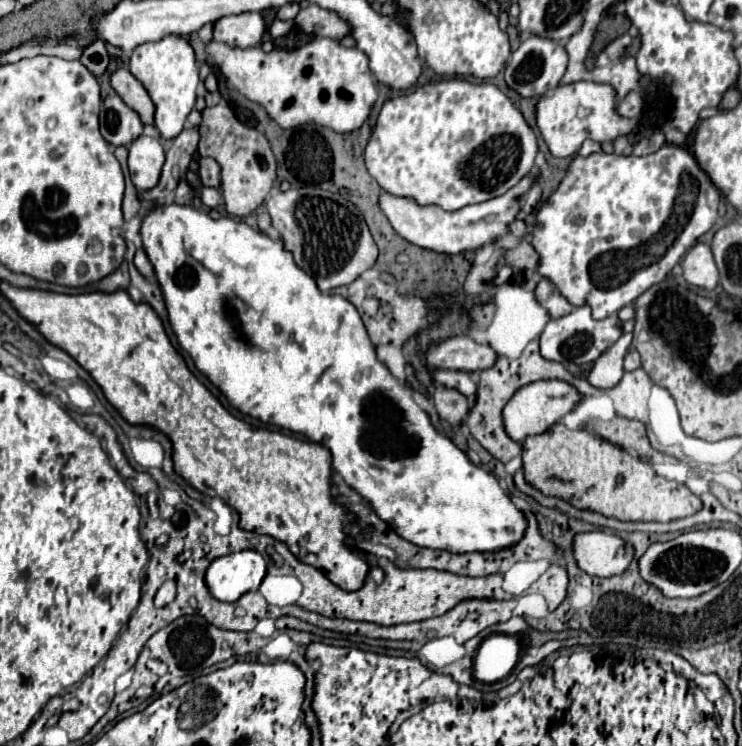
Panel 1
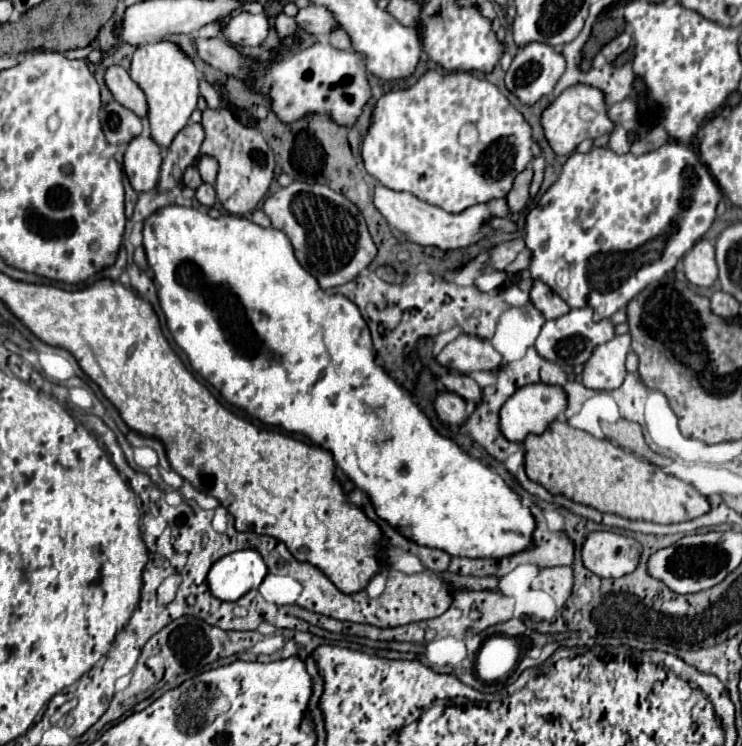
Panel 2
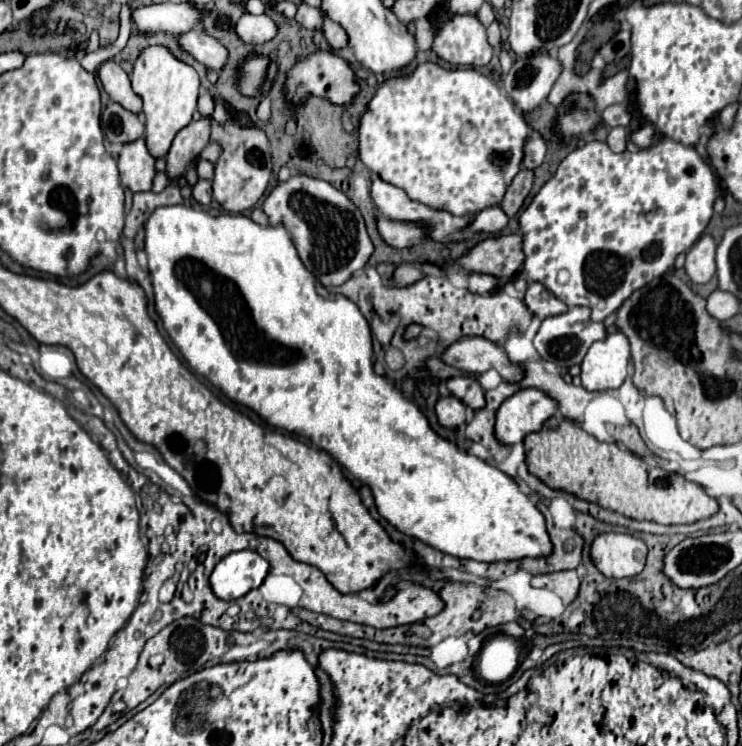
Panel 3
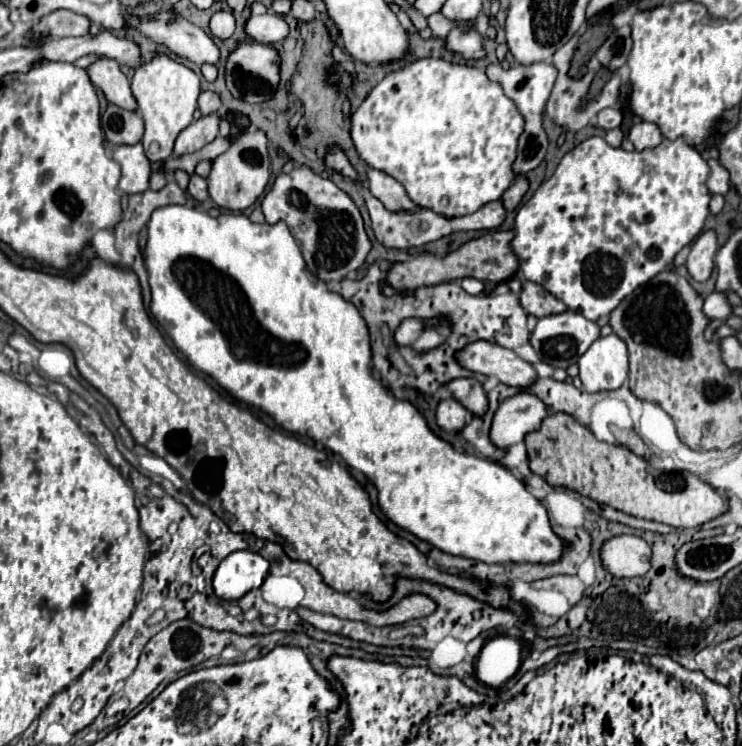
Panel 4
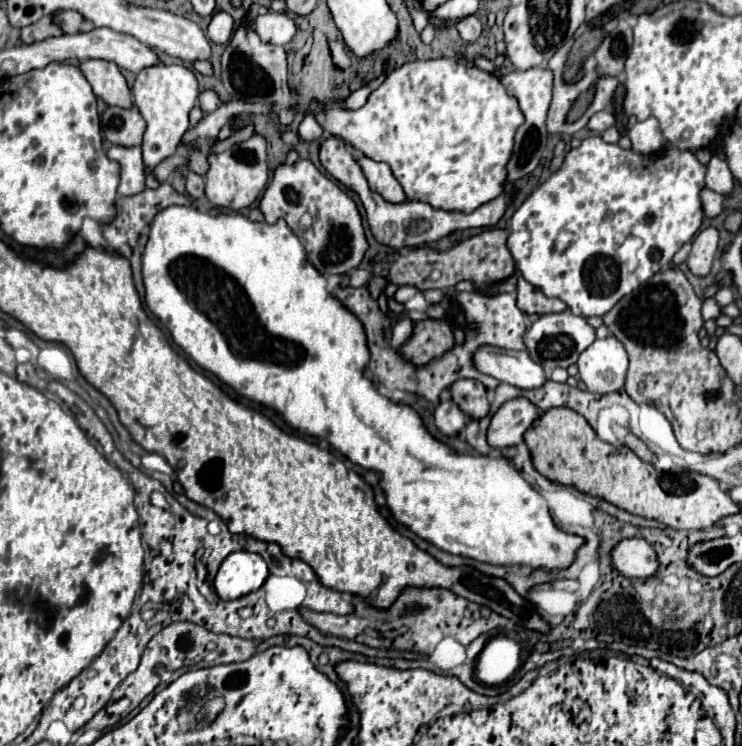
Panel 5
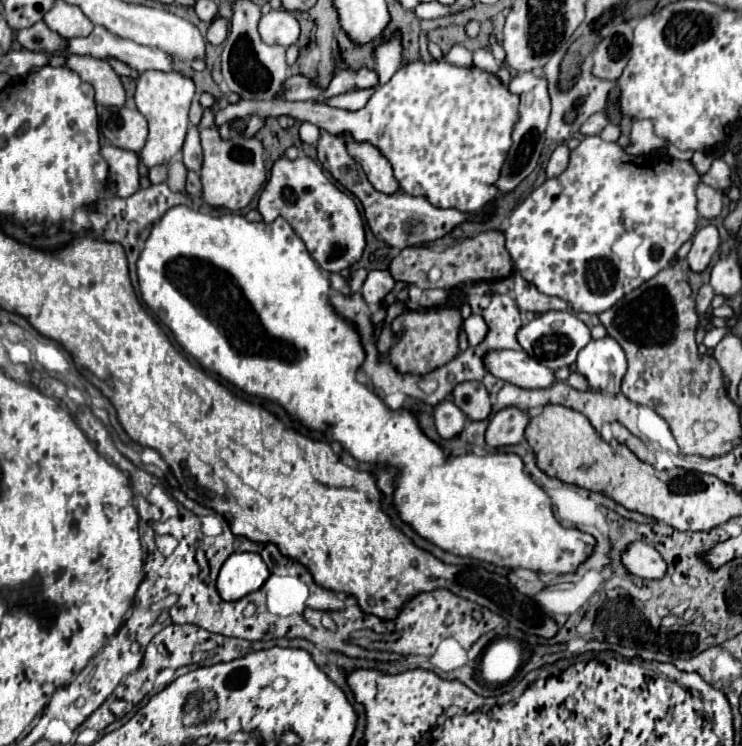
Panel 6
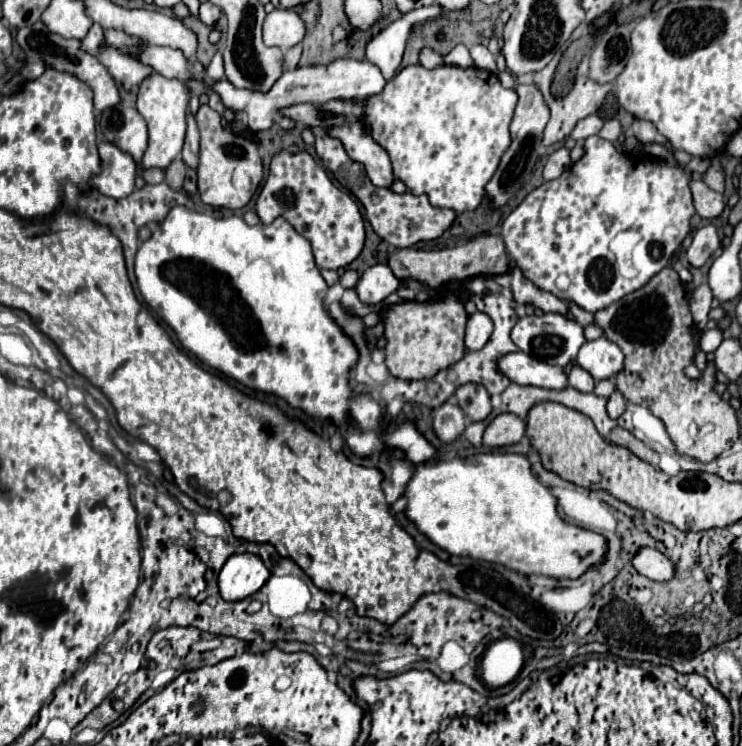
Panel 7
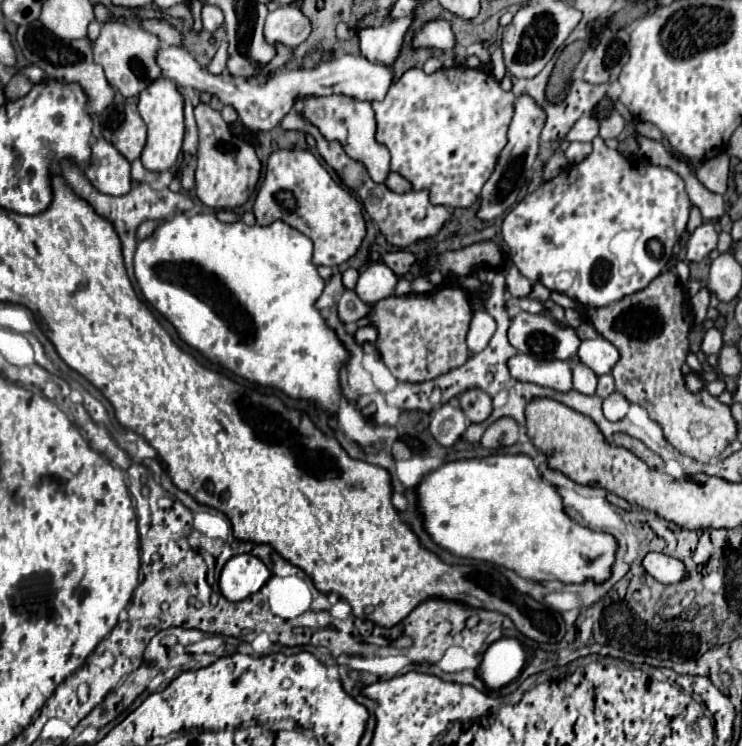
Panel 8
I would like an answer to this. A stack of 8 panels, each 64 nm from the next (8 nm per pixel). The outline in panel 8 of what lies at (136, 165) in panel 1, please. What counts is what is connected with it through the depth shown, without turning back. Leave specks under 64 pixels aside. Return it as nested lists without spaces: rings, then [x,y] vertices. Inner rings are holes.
[[[106,140],[92,144],[92,158],[84,164],[84,176],[102,194],[122,196],[132,188],[130,162]]]

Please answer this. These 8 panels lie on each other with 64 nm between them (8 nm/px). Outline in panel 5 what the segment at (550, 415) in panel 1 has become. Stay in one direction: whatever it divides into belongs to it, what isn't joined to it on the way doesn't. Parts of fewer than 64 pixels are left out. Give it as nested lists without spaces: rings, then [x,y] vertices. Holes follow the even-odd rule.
[[[516,398],[506,402],[494,416],[488,428],[488,444],[492,448],[504,448],[504,446],[516,446],[522,442],[522,434],[532,426],[532,420],[538,416],[538,408],[524,398]]]

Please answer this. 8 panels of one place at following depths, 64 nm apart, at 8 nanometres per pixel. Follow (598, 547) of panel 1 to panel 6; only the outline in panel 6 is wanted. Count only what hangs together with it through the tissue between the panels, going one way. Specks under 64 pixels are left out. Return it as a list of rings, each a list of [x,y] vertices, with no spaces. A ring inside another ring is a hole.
[[[634,542],[622,554],[622,562],[630,574],[648,580],[660,580],[666,576],[668,564],[662,560],[660,552],[646,542]]]

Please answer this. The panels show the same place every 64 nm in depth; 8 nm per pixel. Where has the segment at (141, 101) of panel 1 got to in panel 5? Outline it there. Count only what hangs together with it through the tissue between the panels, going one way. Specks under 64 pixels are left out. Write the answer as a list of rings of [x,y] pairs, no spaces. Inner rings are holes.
[[[82,60],[78,66],[84,78],[90,82],[94,94],[102,98],[108,106],[130,108],[132,94],[120,68],[108,60]]]

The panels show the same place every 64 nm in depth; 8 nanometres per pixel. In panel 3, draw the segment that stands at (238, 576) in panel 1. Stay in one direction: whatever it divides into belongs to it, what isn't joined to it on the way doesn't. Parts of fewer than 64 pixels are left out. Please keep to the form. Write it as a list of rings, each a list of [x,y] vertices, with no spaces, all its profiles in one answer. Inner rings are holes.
[[[240,550],[224,556],[212,576],[210,586],[220,600],[238,600],[258,588],[268,574],[268,562],[254,550]]]

